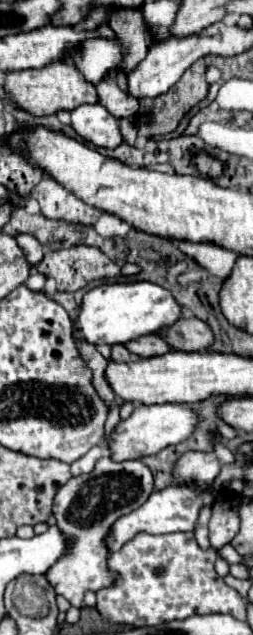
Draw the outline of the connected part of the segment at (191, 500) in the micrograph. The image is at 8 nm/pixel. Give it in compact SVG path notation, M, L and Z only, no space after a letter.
M167 486L165 490L153 492L151 498L139 506L137 510L133 510L131 514L119 518L109 536L107 536L107 550L115 552L119 550L125 542L129 542L131 538L135 538L139 532L147 532L147 534L169 534L169 532L187 532L195 528L197 516L199 516L199 508L205 504L213 504L215 502L215 494L195 494L195 490L191 490L191 486Z

